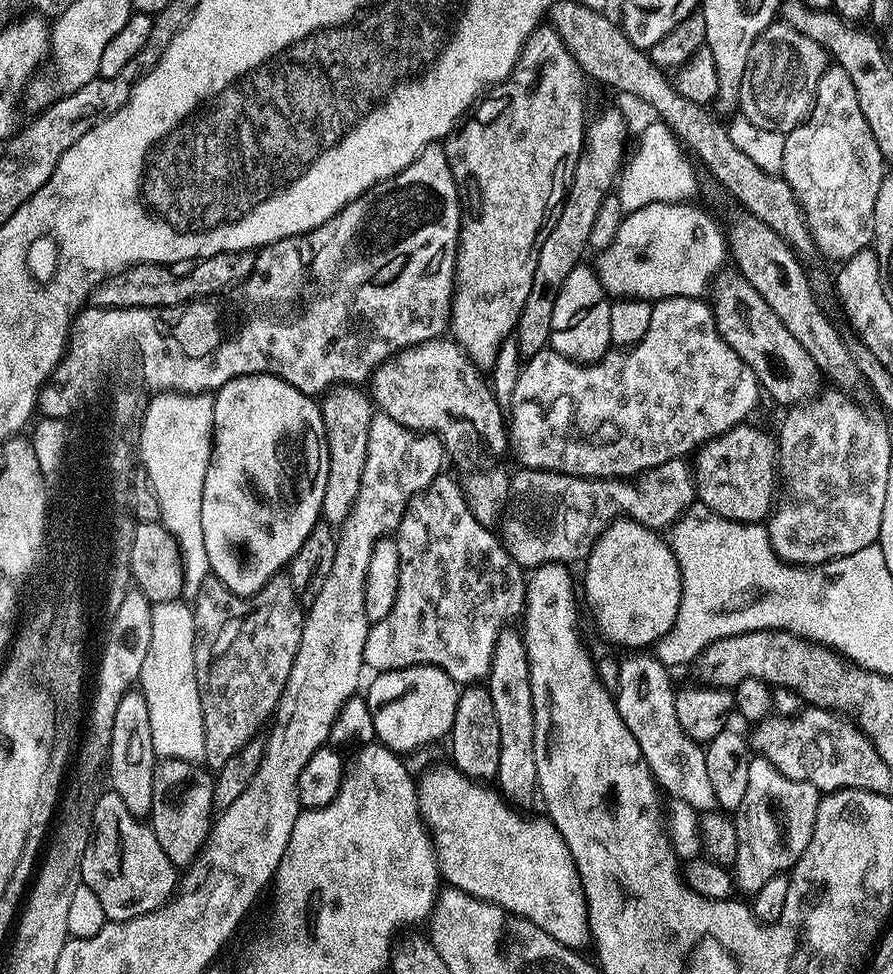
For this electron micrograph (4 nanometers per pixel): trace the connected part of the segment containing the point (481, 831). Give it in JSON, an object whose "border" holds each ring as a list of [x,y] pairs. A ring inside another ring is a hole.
{"border":[[[453,766],[432,768],[424,777],[419,777],[416,793],[418,794],[418,802],[420,803],[420,816],[424,820],[424,825],[428,827],[432,837],[432,845],[436,848],[436,861],[440,867],[443,883],[462,890],[474,898],[485,900],[487,904],[497,904],[498,907],[503,908],[505,912],[513,916],[521,916],[530,922],[534,922],[534,926],[546,930],[546,934],[550,934],[550,938],[562,942],[562,946],[573,950],[584,950],[584,947],[587,949],[590,944],[588,934],[588,907],[584,901],[584,891],[580,885],[580,876],[576,873],[576,863],[566,846],[566,842],[562,842],[562,834],[552,825],[552,821],[547,818],[527,820],[526,817],[519,816],[516,813],[519,811],[513,805],[509,804],[495,787],[490,787],[492,786],[485,786],[483,783],[468,779],[468,777],[464,776]]]}

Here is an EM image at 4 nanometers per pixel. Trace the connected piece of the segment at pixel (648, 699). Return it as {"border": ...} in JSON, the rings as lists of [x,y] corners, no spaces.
{"border":[[[628,654],[625,660],[619,661],[620,673],[614,692],[616,709],[626,722],[630,734],[634,734],[634,742],[638,742],[638,750],[642,750],[644,761],[650,766],[652,777],[656,779],[657,785],[666,790],[670,797],[682,802],[688,802],[699,814],[713,811],[717,807],[714,785],[710,783],[710,774],[706,770],[706,758],[704,748],[682,730],[678,722],[678,710],[676,709],[676,692],[672,688],[672,675],[668,667],[652,654]]]}

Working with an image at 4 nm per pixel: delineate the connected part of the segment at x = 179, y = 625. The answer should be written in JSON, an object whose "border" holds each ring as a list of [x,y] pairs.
{"border":[[[179,599],[152,604],[153,634],[146,662],[142,665],[138,688],[146,698],[146,707],[150,709],[150,735],[154,738],[154,750],[157,757],[166,760],[200,762],[204,759],[206,742],[202,722],[202,702],[198,694],[198,678],[194,662],[194,614],[192,613],[193,605],[184,603],[188,602]]]}

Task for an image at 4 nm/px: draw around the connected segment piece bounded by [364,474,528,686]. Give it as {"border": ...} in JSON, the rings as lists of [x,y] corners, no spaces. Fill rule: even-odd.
{"border":[[[447,474],[433,478],[430,486],[426,486],[426,490],[422,490],[408,503],[408,509],[402,522],[396,527],[394,539],[398,546],[398,562],[400,563],[398,598],[394,598],[394,606],[390,610],[390,614],[386,614],[386,618],[382,618],[378,623],[369,627],[366,650],[364,651],[365,665],[373,673],[378,673],[398,670],[406,666],[429,664],[446,670],[446,674],[450,674],[450,678],[454,678],[454,682],[461,686],[475,685],[477,682],[483,681],[490,670],[490,662],[494,658],[494,648],[500,632],[513,623],[512,619],[515,616],[517,619],[524,615],[524,599],[528,589],[525,569],[521,568],[518,562],[514,562],[514,558],[510,558],[510,554],[504,548],[499,535],[493,529],[482,526],[482,522],[478,522],[478,518],[474,518],[474,514],[464,497],[463,487],[457,481],[455,484]]]}

